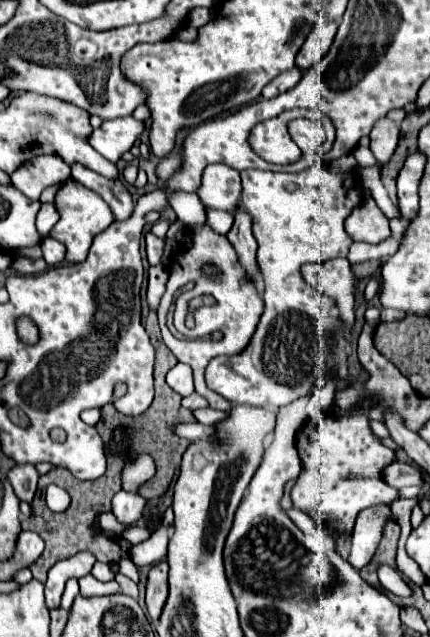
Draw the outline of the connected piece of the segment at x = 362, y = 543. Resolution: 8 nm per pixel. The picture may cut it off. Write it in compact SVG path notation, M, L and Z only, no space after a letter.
M376 505L362 509L356 517L356 537L352 535L352 551L348 561L356 567L362 569L368 565L380 545L382 531L386 523L392 519L392 511L388 505Z

